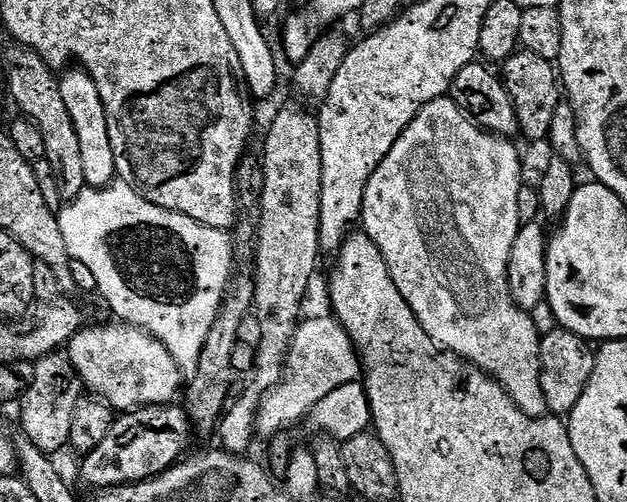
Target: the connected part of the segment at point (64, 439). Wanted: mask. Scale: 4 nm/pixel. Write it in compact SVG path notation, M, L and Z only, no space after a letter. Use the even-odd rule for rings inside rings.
M50 354L32 365L33 377L27 380L27 387L20 397L21 429L28 440L46 454L54 454L68 445L71 438L71 418L75 418L75 406L79 399L79 381L68 357Z

